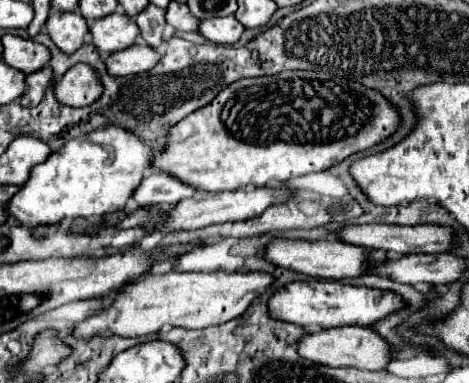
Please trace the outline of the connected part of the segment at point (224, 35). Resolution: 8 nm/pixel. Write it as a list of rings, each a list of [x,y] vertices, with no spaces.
[[[217,16],[199,24],[199,34],[215,44],[235,44],[241,38],[243,30],[245,26],[233,16]]]

